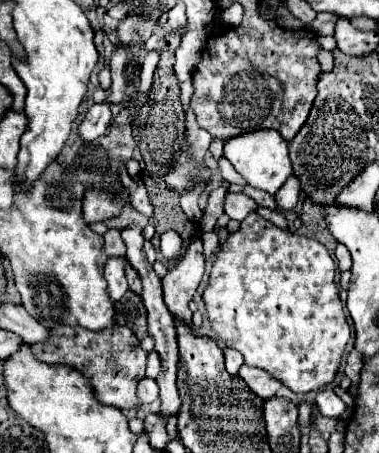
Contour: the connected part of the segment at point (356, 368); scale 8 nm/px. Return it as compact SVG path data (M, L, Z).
M352 348L350 354L348 354L348 362L346 362L346 368L344 368L344 374L352 380L352 388L348 390L352 394L352 398L356 398L356 388L358 388L358 382L360 382L360 370L362 370L362 354Z

